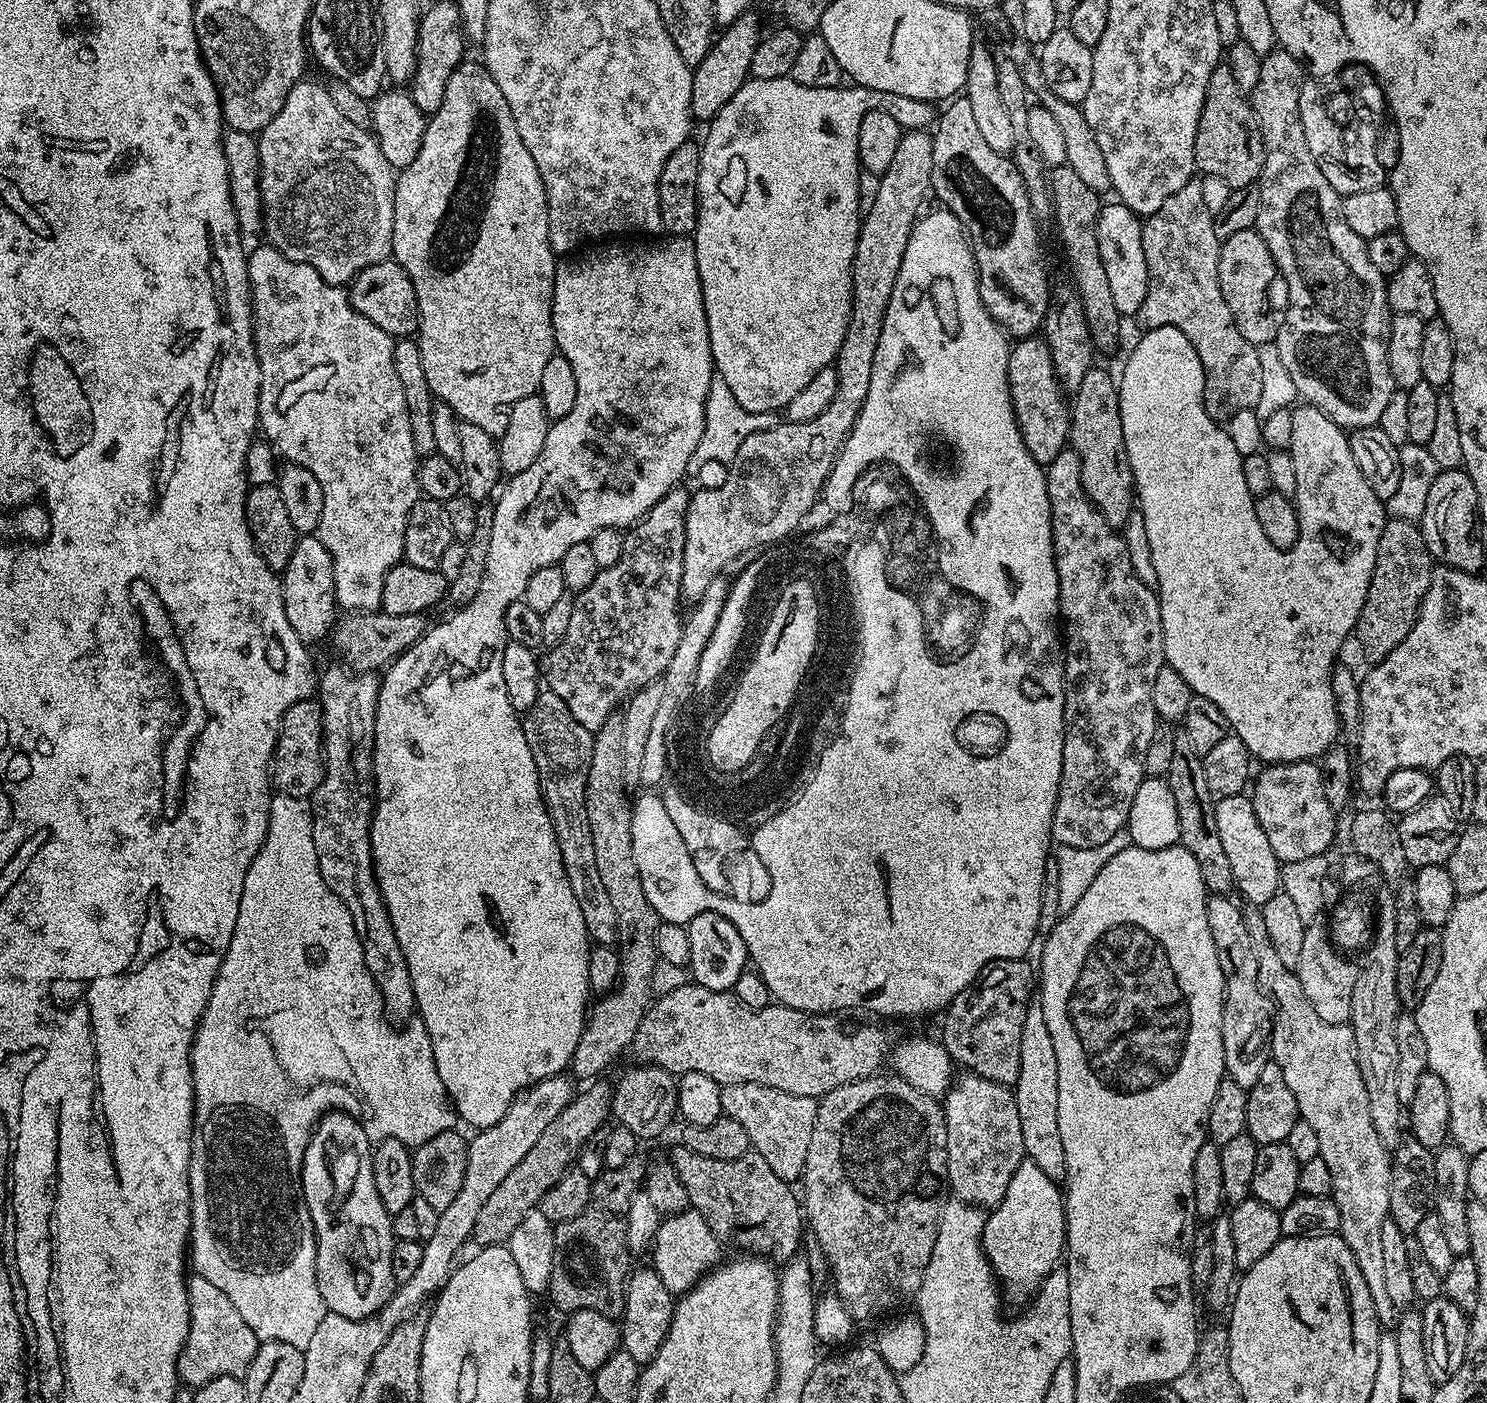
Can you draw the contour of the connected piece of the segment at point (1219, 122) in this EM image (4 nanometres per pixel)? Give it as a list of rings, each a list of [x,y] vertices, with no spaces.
[[[1226,62],[1220,63],[1214,74],[1210,74],[1206,102],[1198,122],[1198,134],[1194,138],[1194,158],[1197,169],[1203,175],[1214,174],[1232,189],[1256,184],[1260,173],[1264,171],[1264,143],[1260,123],[1252,109],[1251,99],[1239,88]]]

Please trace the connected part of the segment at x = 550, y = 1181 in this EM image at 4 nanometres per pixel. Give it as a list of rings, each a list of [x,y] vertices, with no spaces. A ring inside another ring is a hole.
[[[592,1082],[587,1085],[584,1093],[573,1095],[572,1101],[546,1126],[546,1131],[538,1137],[538,1142],[530,1149],[530,1154],[506,1174],[506,1179],[498,1185],[498,1190],[486,1198],[486,1206],[478,1214],[478,1222],[474,1222],[472,1240],[480,1246],[490,1244],[503,1245],[514,1234],[518,1222],[526,1218],[528,1212],[539,1205],[540,1200],[555,1184],[564,1177],[564,1173],[573,1167],[580,1151],[588,1145],[589,1140],[612,1116],[612,1088],[604,1082]]]

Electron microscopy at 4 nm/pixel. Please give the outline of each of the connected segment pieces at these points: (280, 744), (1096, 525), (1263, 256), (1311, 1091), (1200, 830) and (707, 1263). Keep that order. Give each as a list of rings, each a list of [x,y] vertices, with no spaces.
[[[309,698],[294,702],[290,710],[280,719],[280,733],[276,739],[276,754],[272,758],[270,779],[275,791],[282,796],[311,797],[314,790],[324,781],[324,710],[319,699]]]
[[[1070,447],[1060,451],[1054,462],[1046,465],[1043,473],[1046,478],[1046,494],[1048,495],[1048,514],[1050,517],[1050,555],[1056,560],[1056,590],[1058,593],[1058,612],[1068,623],[1068,645],[1062,648],[1062,667],[1064,669],[1064,749],[1062,750],[1062,774],[1056,786],[1056,805],[1050,814],[1050,836],[1059,846],[1098,846],[1107,842],[1118,830],[1126,827],[1135,794],[1146,779],[1144,759],[1148,753],[1150,742],[1158,727],[1158,717],[1154,710],[1154,678],[1158,678],[1158,670],[1166,666],[1164,658],[1164,631],[1162,630],[1162,610],[1157,589],[1147,588],[1134,574],[1134,566],[1130,566],[1130,554],[1126,554],[1126,542],[1117,529],[1111,528],[1102,518],[1102,514],[1090,502],[1086,490],[1082,486],[1082,462],[1078,454]]]
[[[1255,228],[1230,234],[1230,238],[1221,243],[1218,286],[1222,286],[1222,298],[1226,298],[1226,306],[1230,306],[1230,314],[1234,314],[1234,322],[1246,342],[1259,346],[1276,339],[1278,316],[1268,309],[1268,291],[1272,288],[1272,279],[1275,281],[1277,276],[1274,258]]]
[[[1248,906],[1243,909],[1246,930],[1254,946],[1254,954],[1258,958],[1258,982],[1262,990],[1272,999],[1272,1051],[1271,1063],[1277,1064],[1282,1070],[1282,1078],[1286,1078],[1286,1086],[1296,1099],[1300,1111],[1299,1119],[1310,1122],[1314,1135],[1318,1138],[1318,1150],[1322,1162],[1330,1169],[1332,1183],[1332,1201],[1338,1206],[1340,1215],[1339,1236],[1354,1254],[1354,1262],[1358,1262],[1358,1270],[1362,1270],[1362,1278],[1366,1278],[1366,1286],[1370,1286],[1370,1298],[1374,1298],[1374,1310],[1381,1325],[1395,1325],[1398,1309],[1386,1290],[1382,1251],[1382,1226],[1388,1219],[1390,1206],[1390,1182],[1392,1181],[1392,1157],[1390,1150],[1378,1138],[1378,1130],[1374,1130],[1374,1118],[1370,1118],[1370,1098],[1366,1098],[1366,1082],[1362,1082],[1360,1062],[1356,1059],[1356,1039],[1352,1033],[1351,1023],[1331,1024],[1322,1022],[1314,1006],[1310,1006],[1310,998],[1306,998],[1306,990],[1302,990],[1302,982],[1296,977],[1295,971],[1278,958],[1278,950],[1270,942],[1270,934],[1266,934],[1266,922],[1262,922],[1260,908]]]
[[[1182,730],[1177,731],[1174,738],[1174,758],[1170,762],[1166,781],[1177,807],[1179,843],[1186,850],[1190,850],[1190,854],[1194,854],[1202,870],[1205,888],[1212,894],[1231,893],[1234,888],[1234,874],[1230,871],[1226,849],[1222,846],[1222,838],[1218,838],[1218,830],[1214,824],[1216,806],[1210,798],[1210,790],[1206,790],[1206,778],[1202,775],[1202,757],[1196,753],[1194,746],[1190,746]]]
[[[685,1210],[661,1219],[650,1254],[656,1273],[662,1278],[662,1286],[666,1286],[666,1290],[670,1290],[673,1297],[683,1296],[702,1279],[702,1274],[717,1267],[721,1259],[720,1244],[721,1241],[712,1233],[712,1228],[704,1221],[701,1212]]]

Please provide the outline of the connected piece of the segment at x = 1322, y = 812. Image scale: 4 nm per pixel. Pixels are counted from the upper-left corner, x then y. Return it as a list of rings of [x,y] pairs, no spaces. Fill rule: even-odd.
[[[1299,760],[1285,764],[1269,764],[1261,769],[1260,777],[1258,772],[1251,785],[1250,799],[1254,814],[1258,814],[1258,826],[1262,826],[1262,831],[1270,841],[1270,850],[1274,850],[1281,865],[1325,855],[1329,851],[1327,848],[1335,842],[1336,836],[1338,837],[1338,813],[1330,806],[1330,802],[1326,802],[1326,790],[1322,790],[1319,763]]]

